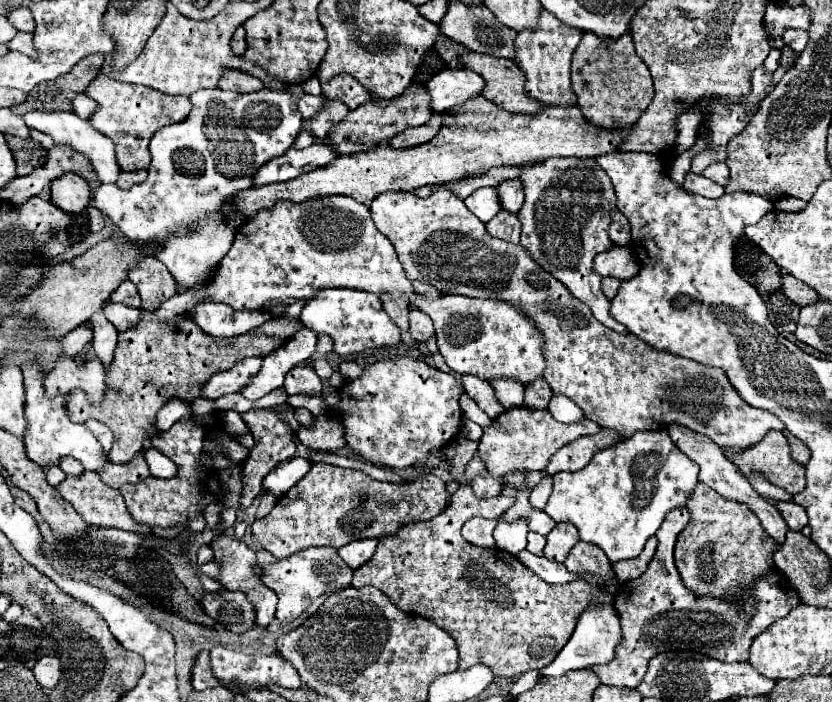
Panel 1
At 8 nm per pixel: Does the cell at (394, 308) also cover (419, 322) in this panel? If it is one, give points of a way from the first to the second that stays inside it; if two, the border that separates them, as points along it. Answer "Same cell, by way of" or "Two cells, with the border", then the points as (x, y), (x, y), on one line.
Two cells, with the border (410, 308), (408, 332), (410, 333), (410, 336), (413, 339), (416, 339), (420, 343), (420, 345)

